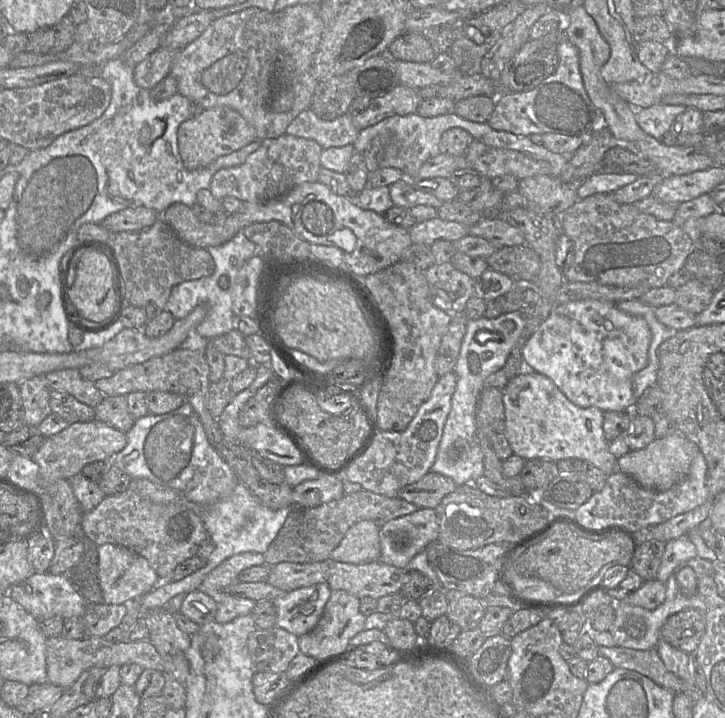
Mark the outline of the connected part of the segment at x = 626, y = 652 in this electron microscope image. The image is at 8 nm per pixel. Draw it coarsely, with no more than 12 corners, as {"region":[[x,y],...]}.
{"region":[[598,646],[614,668],[639,672],[674,693],[702,697],[666,668],[656,648]]}

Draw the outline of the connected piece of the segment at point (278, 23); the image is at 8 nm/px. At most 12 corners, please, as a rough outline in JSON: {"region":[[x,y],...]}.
{"region":[[319,4],[215,19],[177,93],[285,134],[319,83]]}

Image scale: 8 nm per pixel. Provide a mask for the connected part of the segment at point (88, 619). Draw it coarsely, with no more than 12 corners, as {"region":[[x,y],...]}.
{"region":[[88,604],[86,637],[104,637],[121,624],[126,604]]}

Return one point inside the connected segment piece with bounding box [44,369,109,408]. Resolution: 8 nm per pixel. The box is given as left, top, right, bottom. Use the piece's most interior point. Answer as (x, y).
(70, 381)

